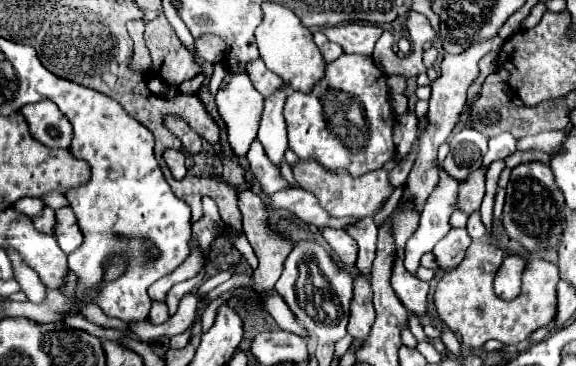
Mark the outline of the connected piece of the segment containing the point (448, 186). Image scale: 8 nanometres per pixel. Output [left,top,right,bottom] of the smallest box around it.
[405,170,457,272]

